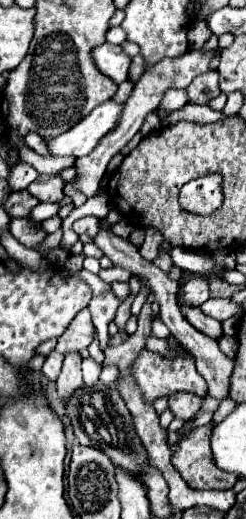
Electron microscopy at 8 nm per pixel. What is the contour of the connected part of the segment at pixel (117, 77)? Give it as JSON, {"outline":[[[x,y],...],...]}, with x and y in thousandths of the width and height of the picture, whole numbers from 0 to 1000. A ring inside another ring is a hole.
{"outline":[[[451,83],[394,87],[370,98],[370,106],[378,106],[378,121],[402,129],[419,145],[451,148],[467,160],[492,160],[516,152],[533,110],[516,110],[484,87],[451,87]]]}

